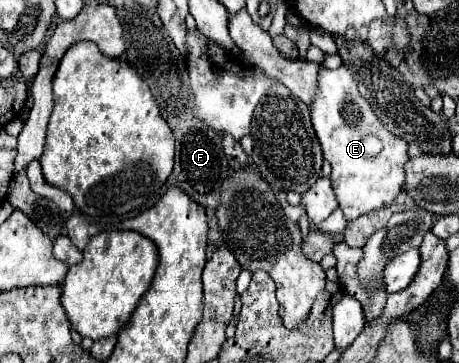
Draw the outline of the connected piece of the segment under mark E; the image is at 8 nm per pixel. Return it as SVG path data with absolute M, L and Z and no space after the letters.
M348 67L320 69L318 93L310 107L310 117L324 159L332 165L332 187L346 221L354 221L374 209L392 205L404 185L404 165L408 161L408 143L390 133L374 115L370 103L360 97L356 79Z

